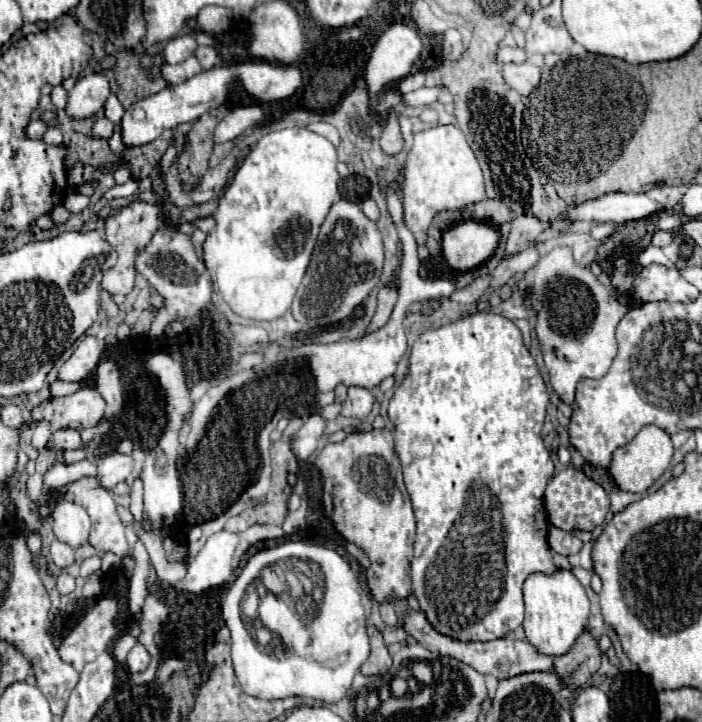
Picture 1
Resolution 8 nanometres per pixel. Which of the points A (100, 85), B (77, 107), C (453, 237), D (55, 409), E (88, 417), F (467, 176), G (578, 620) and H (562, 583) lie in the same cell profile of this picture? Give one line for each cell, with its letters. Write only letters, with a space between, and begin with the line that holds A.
A B
C
D E
F
G H

